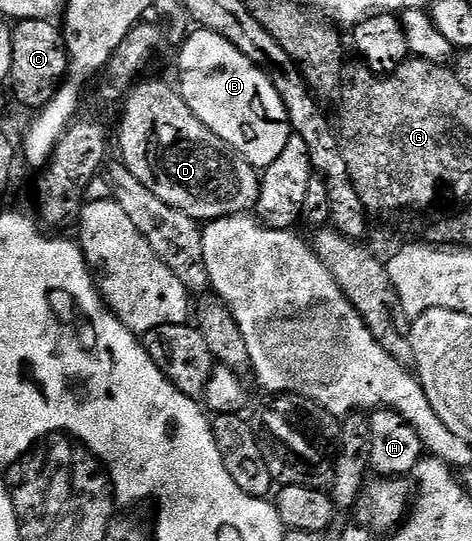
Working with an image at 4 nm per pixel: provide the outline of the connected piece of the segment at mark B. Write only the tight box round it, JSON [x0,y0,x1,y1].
[178,28,292,168]

